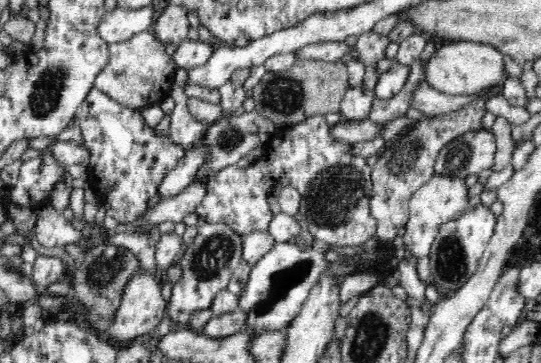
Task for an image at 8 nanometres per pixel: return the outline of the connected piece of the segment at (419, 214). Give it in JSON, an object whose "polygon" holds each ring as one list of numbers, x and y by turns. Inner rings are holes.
{"polygon":[[433,175,409,199,409,219,405,222,402,236,403,251,409,251,412,257,421,259,430,252,440,227,449,221,459,219,468,210,467,188,463,179,451,176]]}

